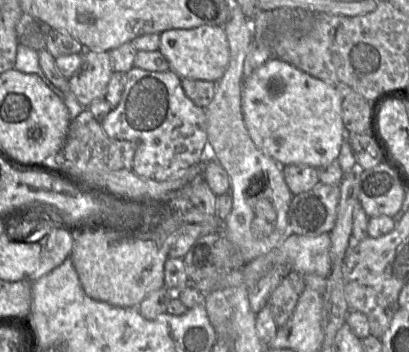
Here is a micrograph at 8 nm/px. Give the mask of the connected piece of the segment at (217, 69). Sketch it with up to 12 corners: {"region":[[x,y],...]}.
{"region":[[222,26],[171,29],[159,51],[180,78],[217,82],[229,63]]}

